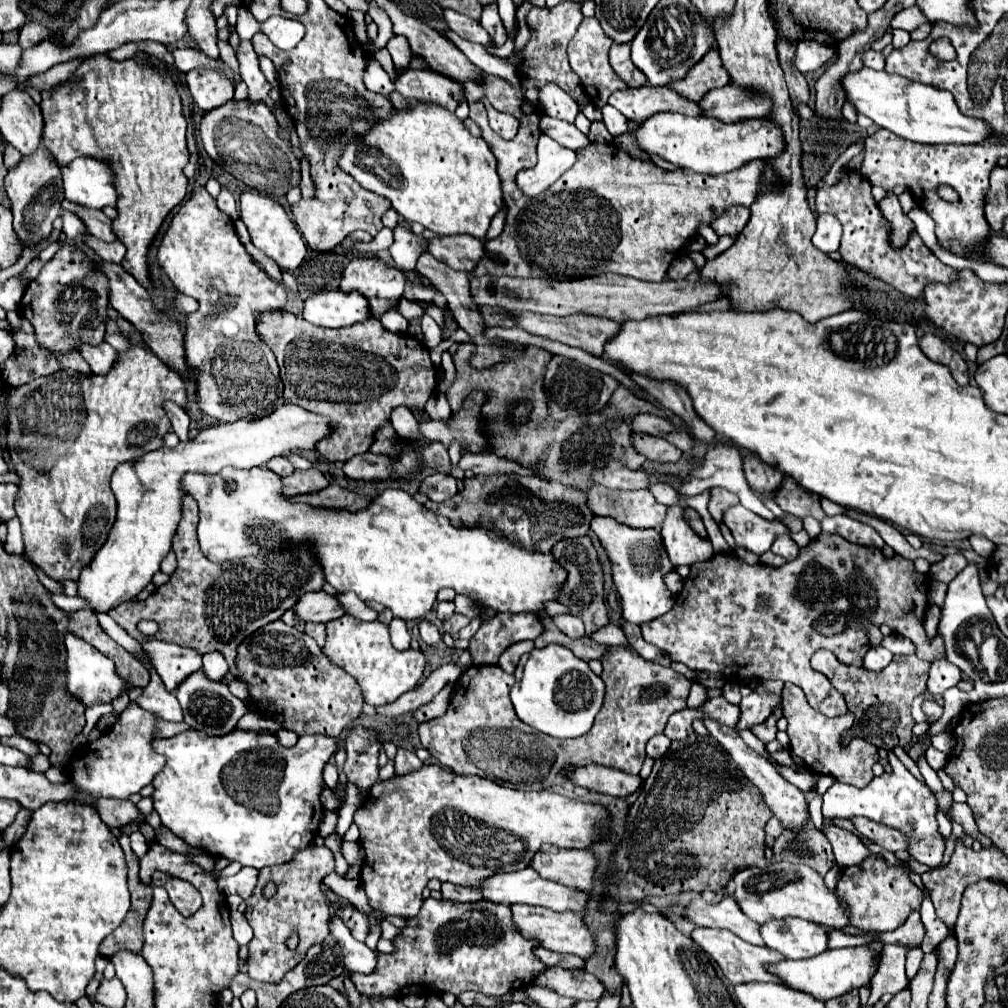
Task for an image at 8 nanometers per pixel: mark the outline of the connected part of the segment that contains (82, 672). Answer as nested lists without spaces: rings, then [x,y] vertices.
[[[67,635],[65,647],[69,653],[69,657],[67,657],[69,689],[71,689],[71,693],[75,693],[75,697],[79,697],[83,701],[83,705],[111,703],[111,699],[115,699],[115,695],[119,695],[119,693],[123,693],[123,689],[127,689],[127,685],[115,673],[115,663],[111,659],[103,657],[103,653],[99,653],[93,645],[85,643],[83,639],[79,639],[75,635]]]

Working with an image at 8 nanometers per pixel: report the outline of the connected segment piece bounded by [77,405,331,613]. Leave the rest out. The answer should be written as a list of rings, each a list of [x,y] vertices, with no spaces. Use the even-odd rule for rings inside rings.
[[[283,405],[263,419],[219,423],[201,429],[195,439],[179,443],[177,449],[161,447],[139,459],[121,463],[111,477],[111,489],[117,499],[117,519],[103,549],[79,577],[79,595],[89,599],[93,611],[105,613],[107,609],[129,601],[149,585],[173,545],[183,497],[187,495],[183,489],[185,473],[219,473],[227,467],[261,467],[277,455],[295,449],[313,449],[315,443],[329,433],[331,425],[325,417],[307,413],[297,405]]]

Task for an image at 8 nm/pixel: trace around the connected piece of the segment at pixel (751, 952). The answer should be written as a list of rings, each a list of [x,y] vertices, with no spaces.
[[[697,927],[697,929],[693,929],[691,939],[707,953],[709,959],[713,959],[717,963],[717,967],[723,971],[723,975],[727,977],[729,983],[733,983],[733,985],[747,983],[747,981],[773,981],[773,983],[779,983],[779,979],[773,977],[771,973],[767,973],[767,969],[765,969],[765,965],[781,961],[779,953],[775,953],[775,951],[771,951],[767,947],[751,945],[751,943],[739,939],[735,933],[725,931],[725,929]]]

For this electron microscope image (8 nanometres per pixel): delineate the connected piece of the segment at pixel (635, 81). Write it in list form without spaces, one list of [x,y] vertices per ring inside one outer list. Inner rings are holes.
[[[613,43],[611,51],[609,51],[609,61],[611,61],[615,73],[619,73],[619,77],[623,77],[623,81],[627,81],[629,87],[641,87],[647,83],[647,77],[631,61],[629,43]]]

